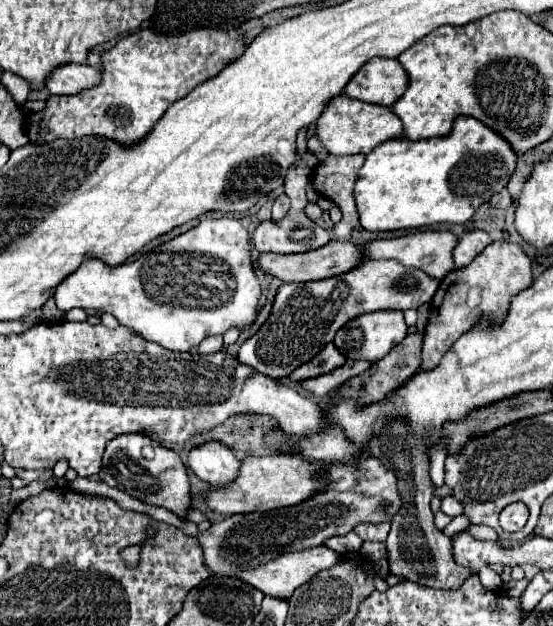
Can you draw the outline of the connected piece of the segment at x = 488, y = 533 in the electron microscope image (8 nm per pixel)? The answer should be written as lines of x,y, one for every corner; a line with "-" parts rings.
470,526
468,534
474,534
474,538
482,538
482,540
498,540
496,532
490,526

